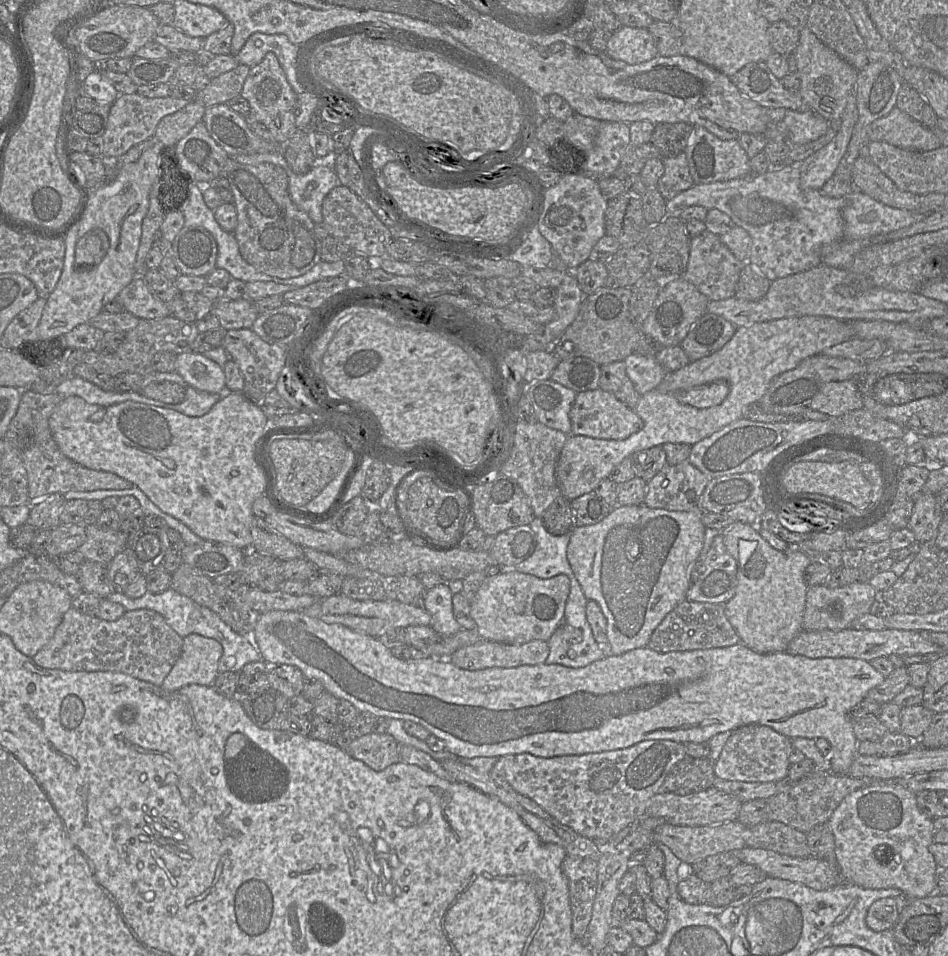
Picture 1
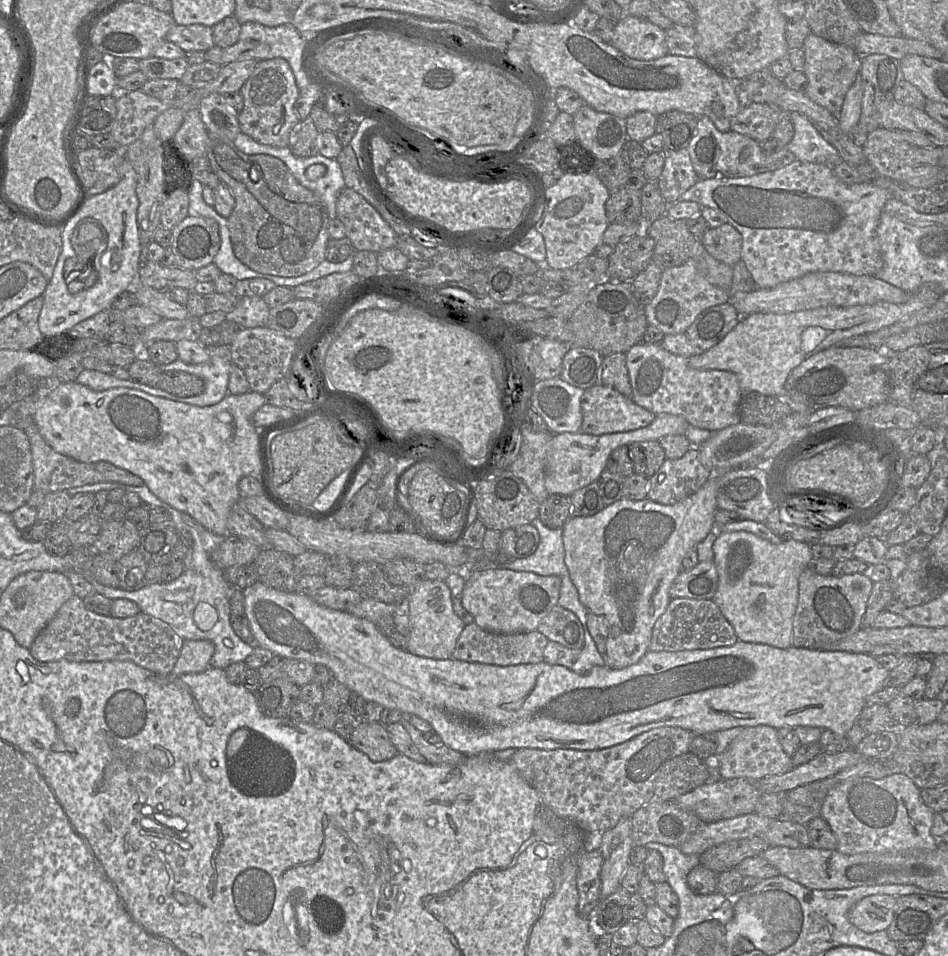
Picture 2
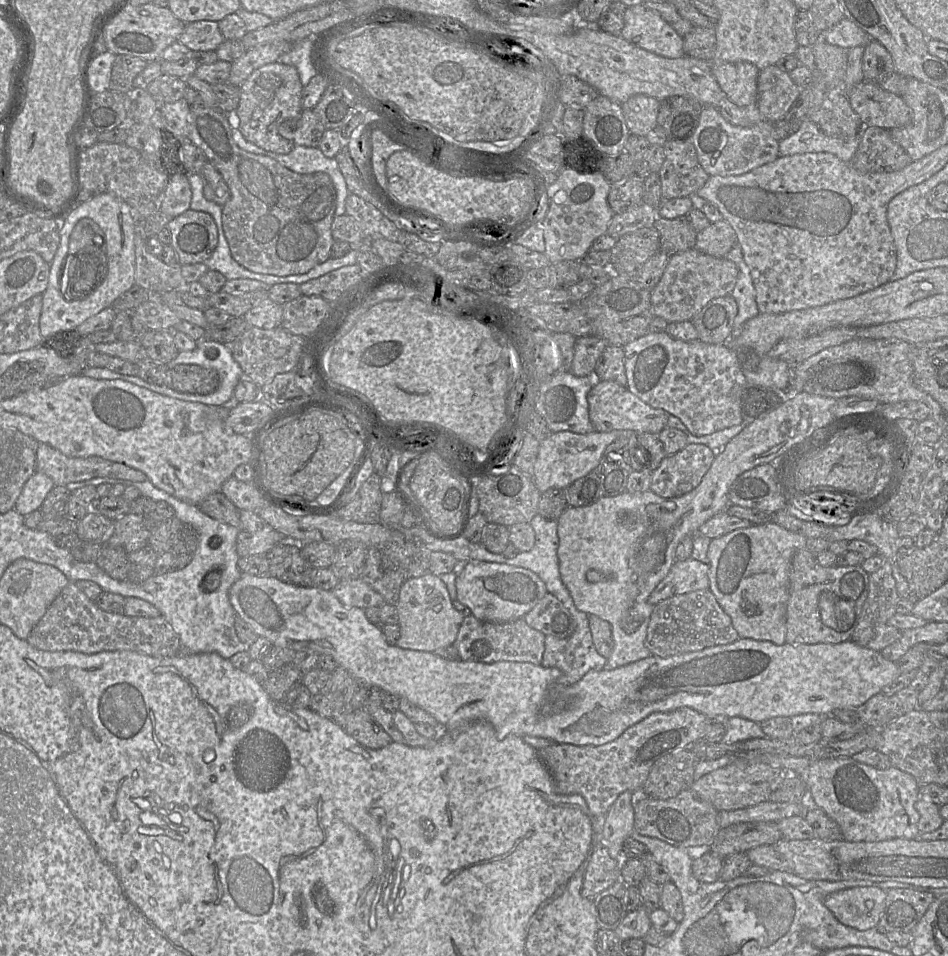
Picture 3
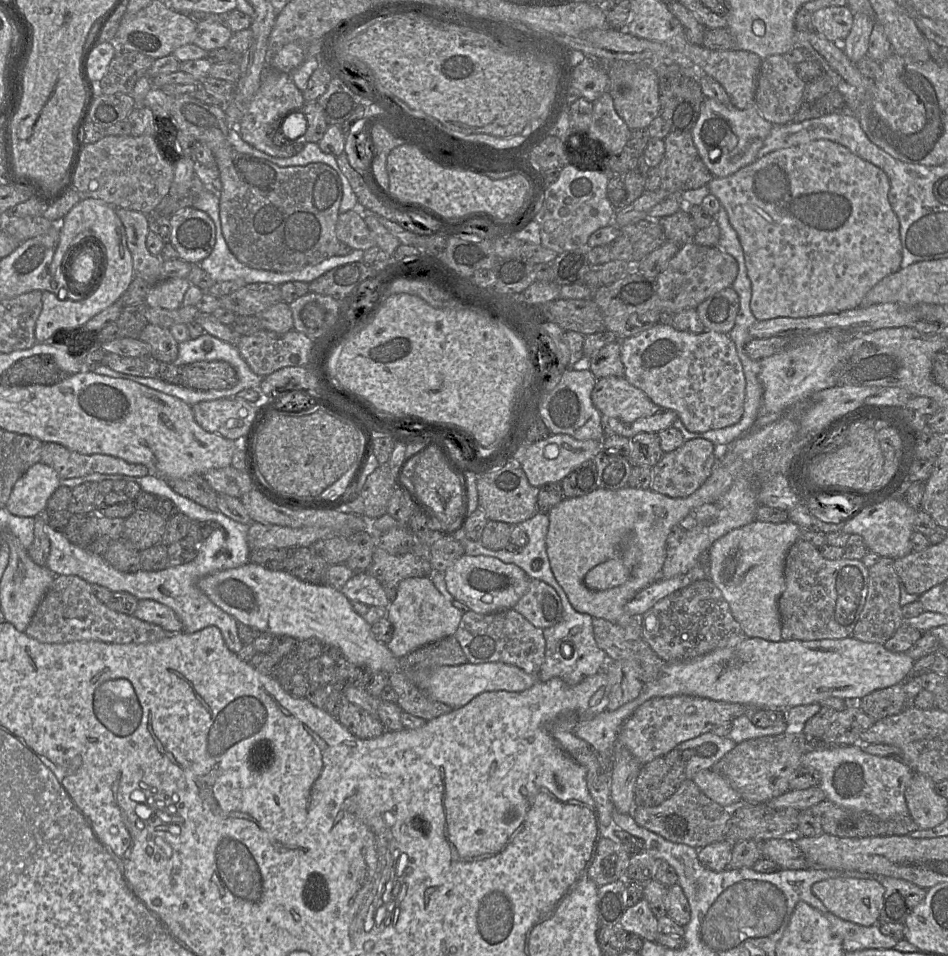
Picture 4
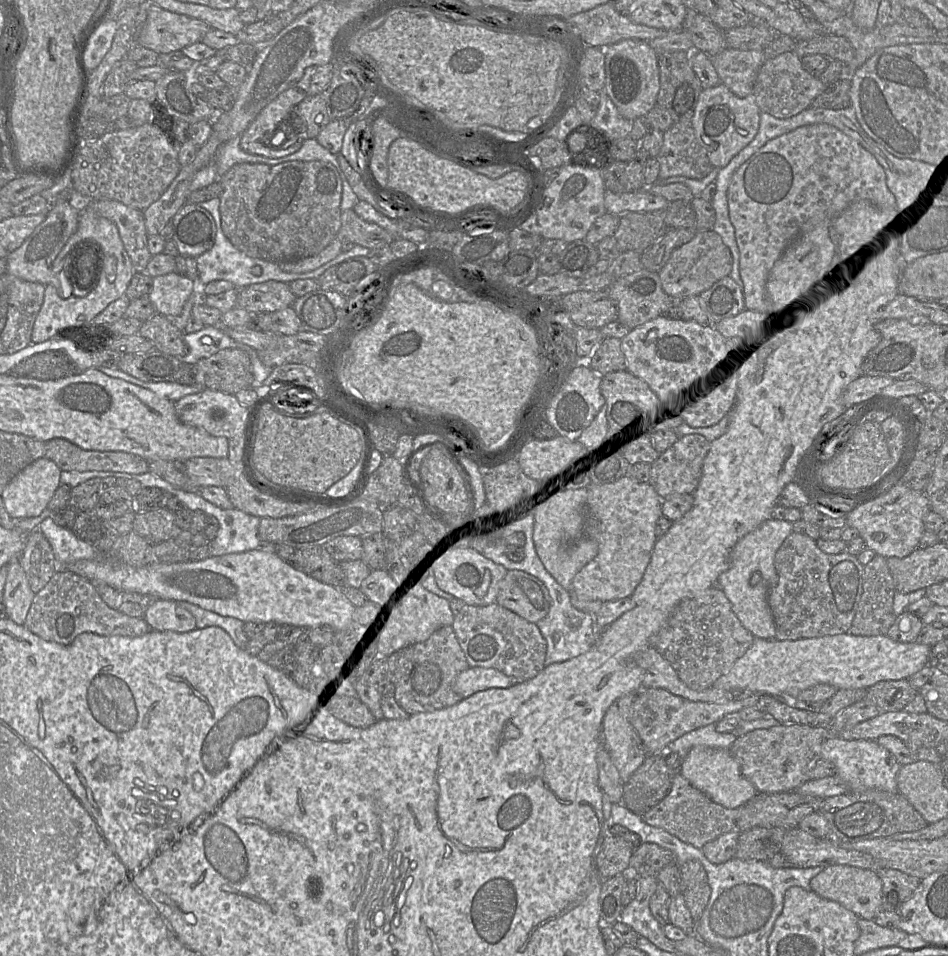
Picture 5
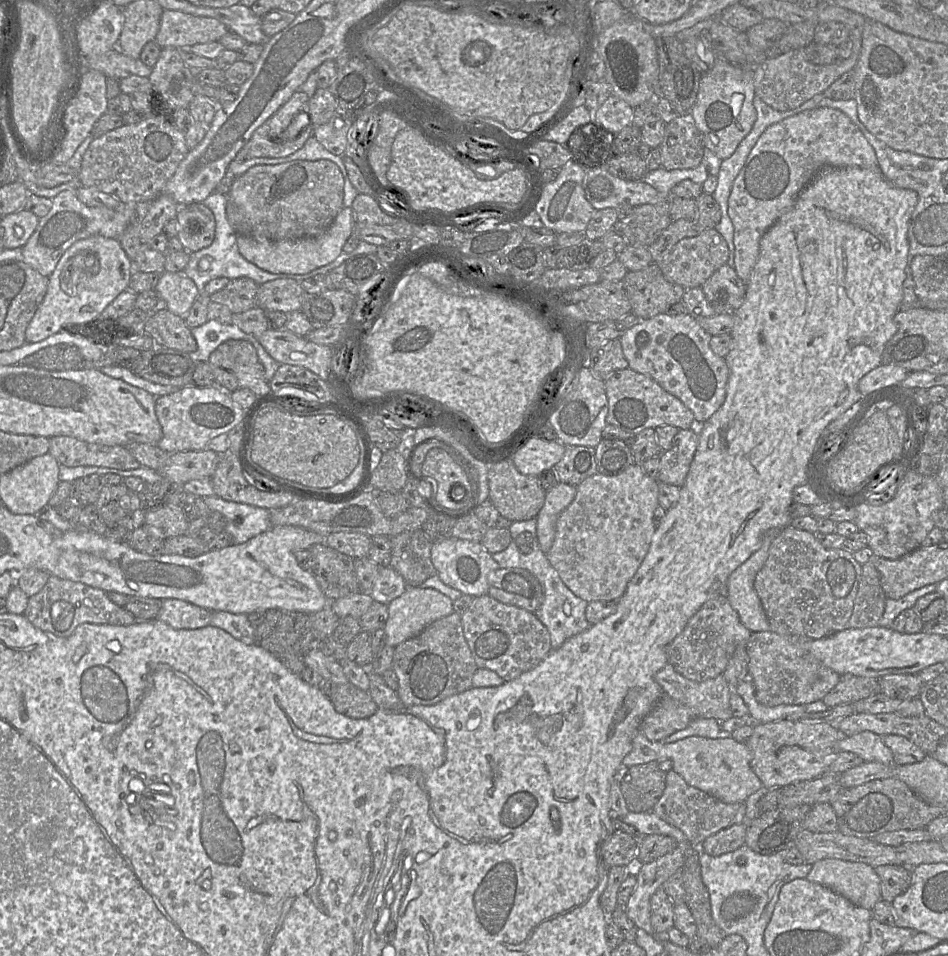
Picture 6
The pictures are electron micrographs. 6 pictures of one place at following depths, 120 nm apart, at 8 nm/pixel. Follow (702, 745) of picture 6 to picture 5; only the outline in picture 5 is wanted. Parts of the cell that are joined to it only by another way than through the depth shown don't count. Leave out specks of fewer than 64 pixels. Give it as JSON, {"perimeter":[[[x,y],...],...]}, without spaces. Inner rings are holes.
{"perimeter":[[[626,694],[616,699],[607,709],[602,722],[602,745],[608,750],[623,785],[648,757],[630,722],[630,709],[635,696]],[[696,746],[683,760],[679,774],[713,802],[728,809],[739,809],[758,794],[755,786],[742,775],[740,765],[729,749]]]}

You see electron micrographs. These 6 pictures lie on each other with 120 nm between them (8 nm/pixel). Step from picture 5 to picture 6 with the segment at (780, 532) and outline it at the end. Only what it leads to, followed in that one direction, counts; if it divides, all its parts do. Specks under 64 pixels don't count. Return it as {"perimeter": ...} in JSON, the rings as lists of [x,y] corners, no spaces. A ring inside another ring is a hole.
{"perimeter":[[[782,529],[768,530],[763,536],[761,547],[733,571],[727,580],[726,597],[738,613],[741,623],[751,632],[771,630],[760,598],[754,589],[754,579],[767,560],[773,540]]]}

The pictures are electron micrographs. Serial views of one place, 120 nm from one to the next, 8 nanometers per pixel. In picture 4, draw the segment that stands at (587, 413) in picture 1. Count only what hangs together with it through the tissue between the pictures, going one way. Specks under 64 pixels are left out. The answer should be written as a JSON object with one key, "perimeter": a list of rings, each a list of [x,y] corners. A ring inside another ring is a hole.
{"perimeter":[[[609,376],[597,379],[592,391],[592,402],[601,414],[605,436],[621,435],[627,438],[643,433],[658,433],[672,426],[678,418],[677,413],[661,407],[639,388],[633,386],[625,377]]]}

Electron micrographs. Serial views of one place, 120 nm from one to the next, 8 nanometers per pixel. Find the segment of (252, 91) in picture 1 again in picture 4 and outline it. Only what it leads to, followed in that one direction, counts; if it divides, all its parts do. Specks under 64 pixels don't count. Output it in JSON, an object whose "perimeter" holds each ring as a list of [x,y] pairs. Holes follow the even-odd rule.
{"perimeter":[[[266,69],[258,91],[238,124],[241,138],[254,148],[273,157],[289,158],[296,155],[303,149],[304,144],[288,140],[281,133],[279,126],[285,116],[299,111],[304,103],[303,91],[294,84],[290,73]],[[276,130],[285,138],[285,143],[281,145],[274,143],[274,131]]]}

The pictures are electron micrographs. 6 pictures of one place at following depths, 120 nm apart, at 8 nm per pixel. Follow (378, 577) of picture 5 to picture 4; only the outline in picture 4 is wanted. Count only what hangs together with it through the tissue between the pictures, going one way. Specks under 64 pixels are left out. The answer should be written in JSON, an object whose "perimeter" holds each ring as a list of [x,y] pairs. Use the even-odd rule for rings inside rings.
{"perimeter":[[[355,573],[342,587],[341,592],[350,601],[359,601],[368,606],[388,607],[390,600],[380,582],[370,573]]]}

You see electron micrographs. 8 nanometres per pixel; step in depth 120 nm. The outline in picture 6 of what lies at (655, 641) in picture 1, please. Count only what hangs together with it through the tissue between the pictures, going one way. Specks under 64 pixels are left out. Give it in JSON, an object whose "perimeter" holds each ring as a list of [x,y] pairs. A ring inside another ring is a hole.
{"perimeter":[[[726,596],[707,601],[689,619],[683,631],[666,647],[668,663],[685,678],[702,682],[723,674],[739,645],[746,645],[751,631],[740,621]]]}

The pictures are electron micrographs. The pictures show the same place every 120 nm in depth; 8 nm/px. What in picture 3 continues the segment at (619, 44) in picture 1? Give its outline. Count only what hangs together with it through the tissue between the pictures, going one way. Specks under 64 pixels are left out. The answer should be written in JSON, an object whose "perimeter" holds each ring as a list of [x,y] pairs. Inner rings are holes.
{"perimeter":[[[644,3],[626,8],[624,27],[620,36],[660,56],[668,58],[685,56],[683,37],[659,13]]]}

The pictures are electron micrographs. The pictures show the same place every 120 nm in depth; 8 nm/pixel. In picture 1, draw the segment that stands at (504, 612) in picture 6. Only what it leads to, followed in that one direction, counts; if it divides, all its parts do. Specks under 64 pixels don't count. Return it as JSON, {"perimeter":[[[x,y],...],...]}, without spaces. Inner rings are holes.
{"perimeter":[[[479,639],[471,645],[459,648],[449,660],[459,668],[473,671],[543,664],[548,655],[548,643],[542,640],[515,645]]]}

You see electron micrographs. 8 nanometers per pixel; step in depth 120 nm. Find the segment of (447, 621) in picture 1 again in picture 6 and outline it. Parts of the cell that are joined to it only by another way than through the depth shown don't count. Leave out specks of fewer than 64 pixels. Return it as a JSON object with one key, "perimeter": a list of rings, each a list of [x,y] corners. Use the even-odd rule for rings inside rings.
{"perimeter":[[[408,587],[401,596],[395,598],[388,604],[389,615],[384,627],[386,633],[386,644],[396,647],[403,641],[420,634],[432,622],[453,612],[453,601],[438,590],[434,588]]]}

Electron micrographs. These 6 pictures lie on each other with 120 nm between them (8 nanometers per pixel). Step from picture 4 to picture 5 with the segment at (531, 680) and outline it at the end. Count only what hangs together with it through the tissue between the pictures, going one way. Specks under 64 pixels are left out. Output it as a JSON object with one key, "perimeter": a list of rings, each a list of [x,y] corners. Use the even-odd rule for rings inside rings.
{"perimeter":[[[469,667],[462,671],[454,684],[454,691],[463,698],[490,688],[509,688],[516,682],[495,668]]]}

